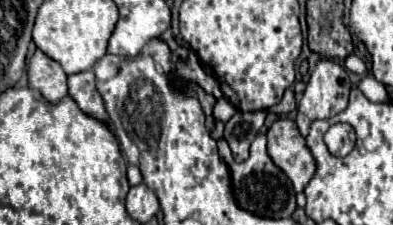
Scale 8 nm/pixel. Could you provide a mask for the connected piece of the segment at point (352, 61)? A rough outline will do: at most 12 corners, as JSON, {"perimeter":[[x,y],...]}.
{"perimeter":[[358,56],[346,58],[346,68],[354,74],[368,74],[366,64]]}

